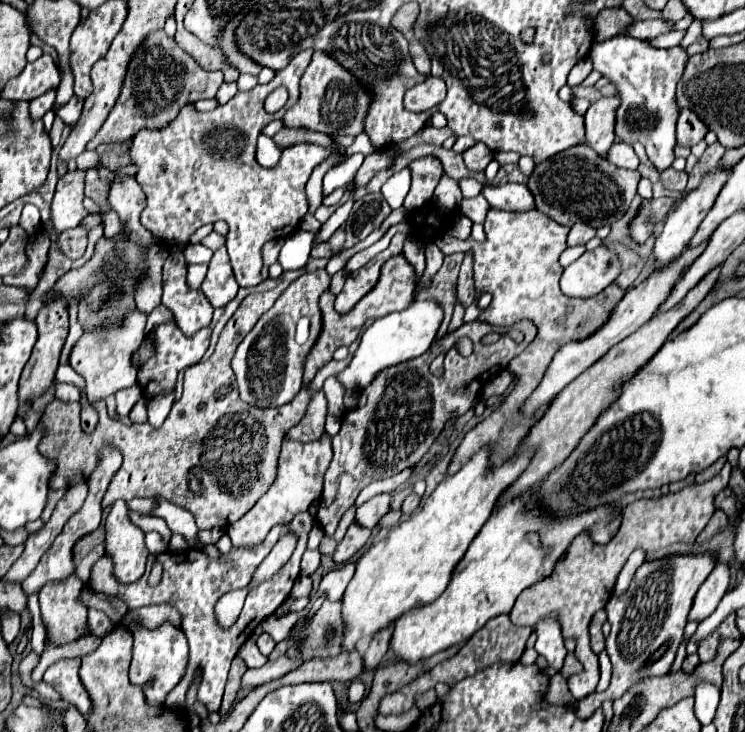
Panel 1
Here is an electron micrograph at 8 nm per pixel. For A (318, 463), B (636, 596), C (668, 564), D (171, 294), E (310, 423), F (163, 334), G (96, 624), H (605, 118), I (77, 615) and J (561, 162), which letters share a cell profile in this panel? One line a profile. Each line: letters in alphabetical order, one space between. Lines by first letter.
A
B C
D
E
F
G
H
I
J

